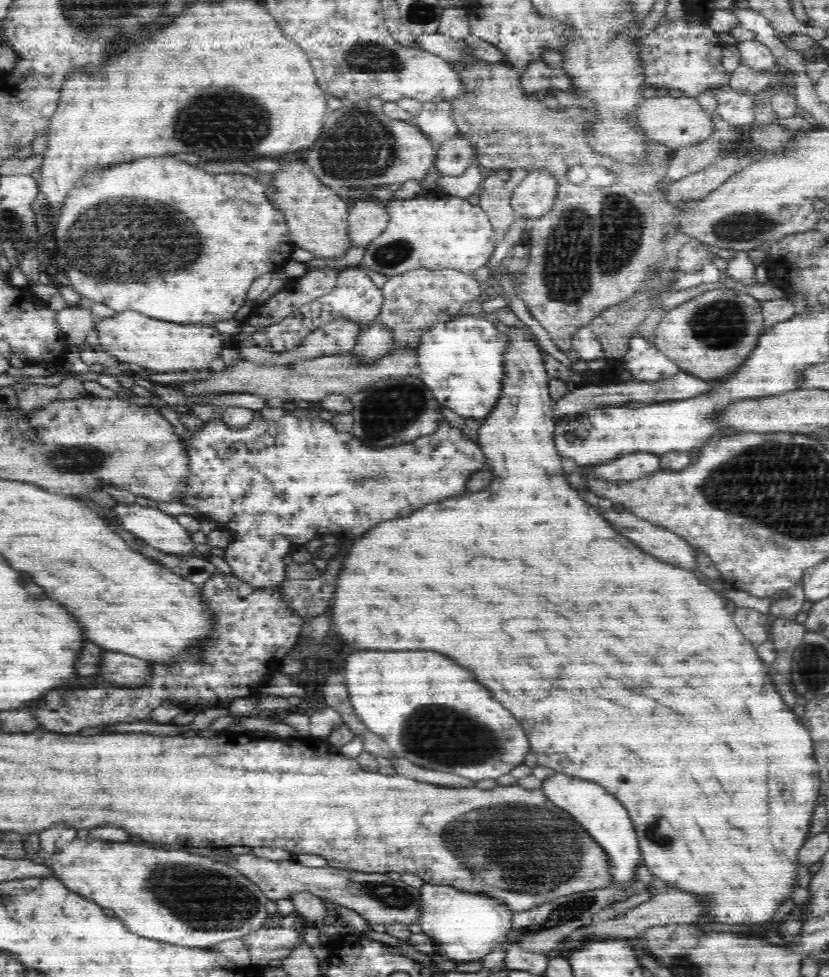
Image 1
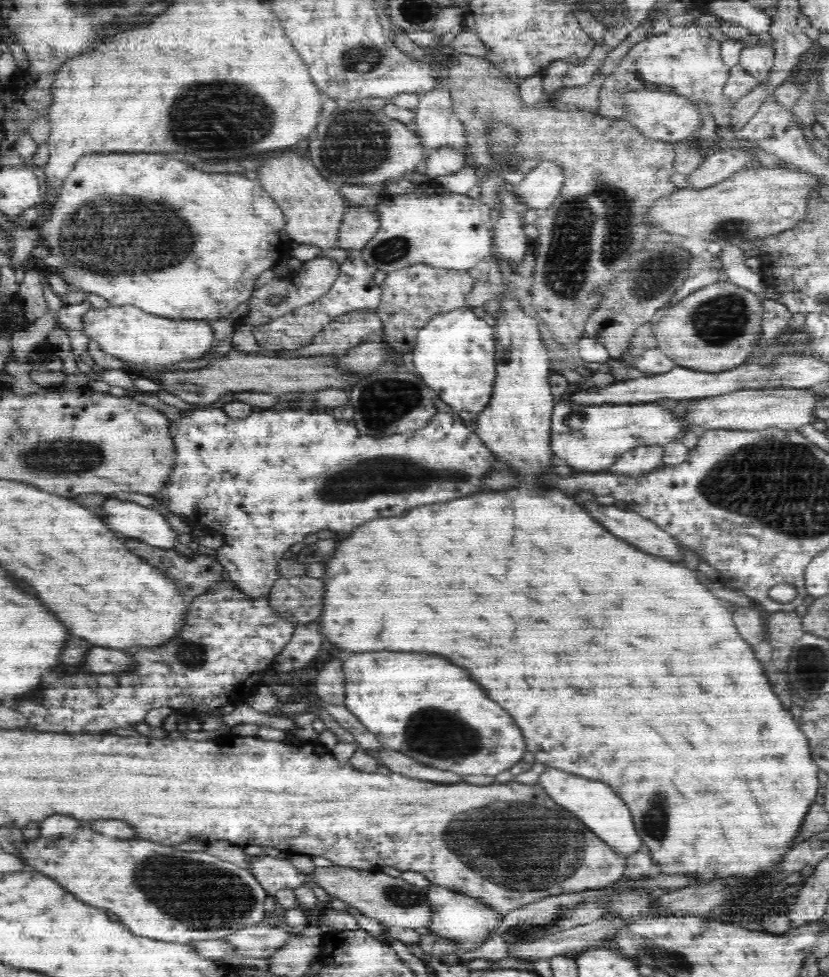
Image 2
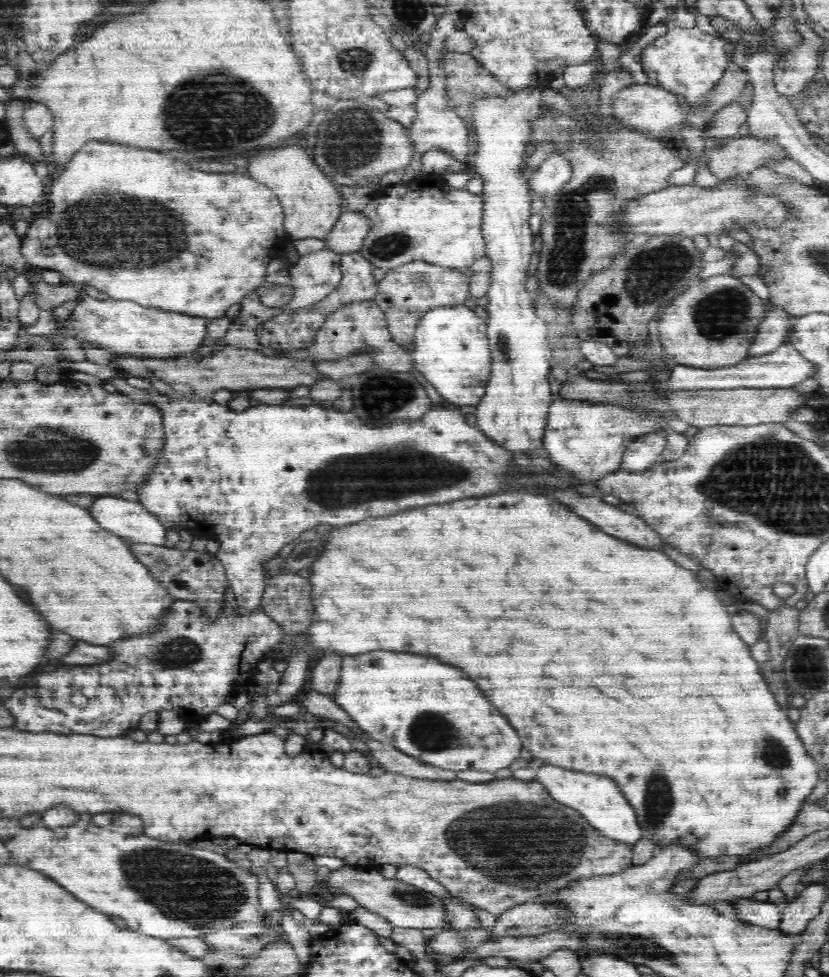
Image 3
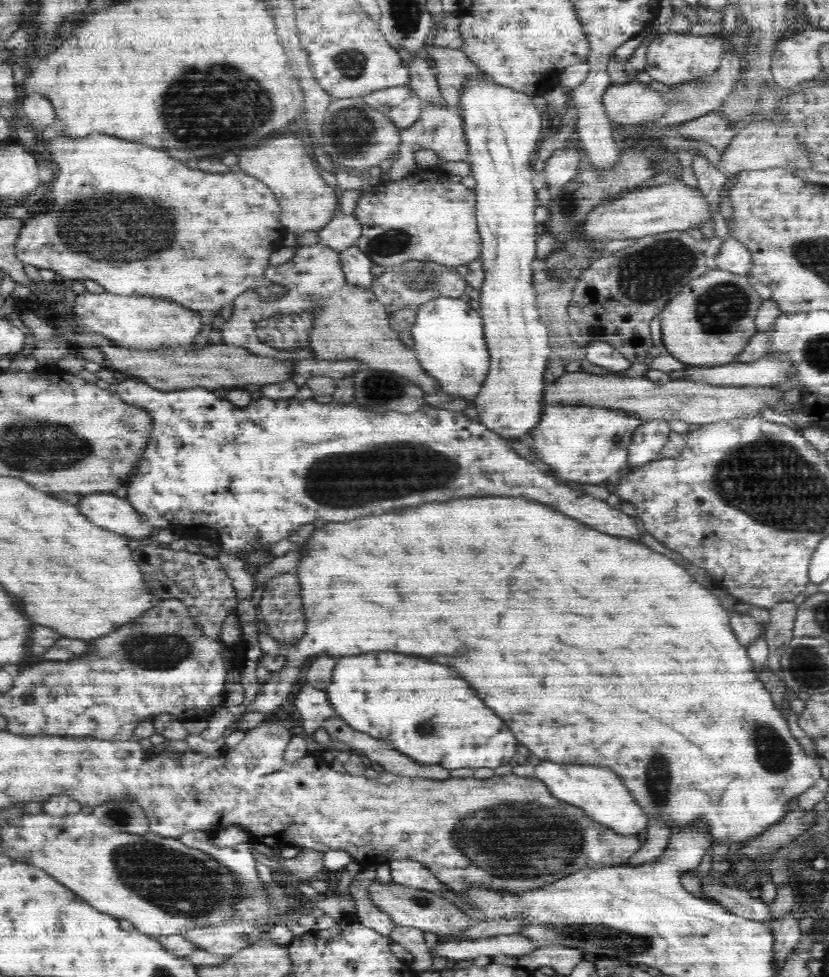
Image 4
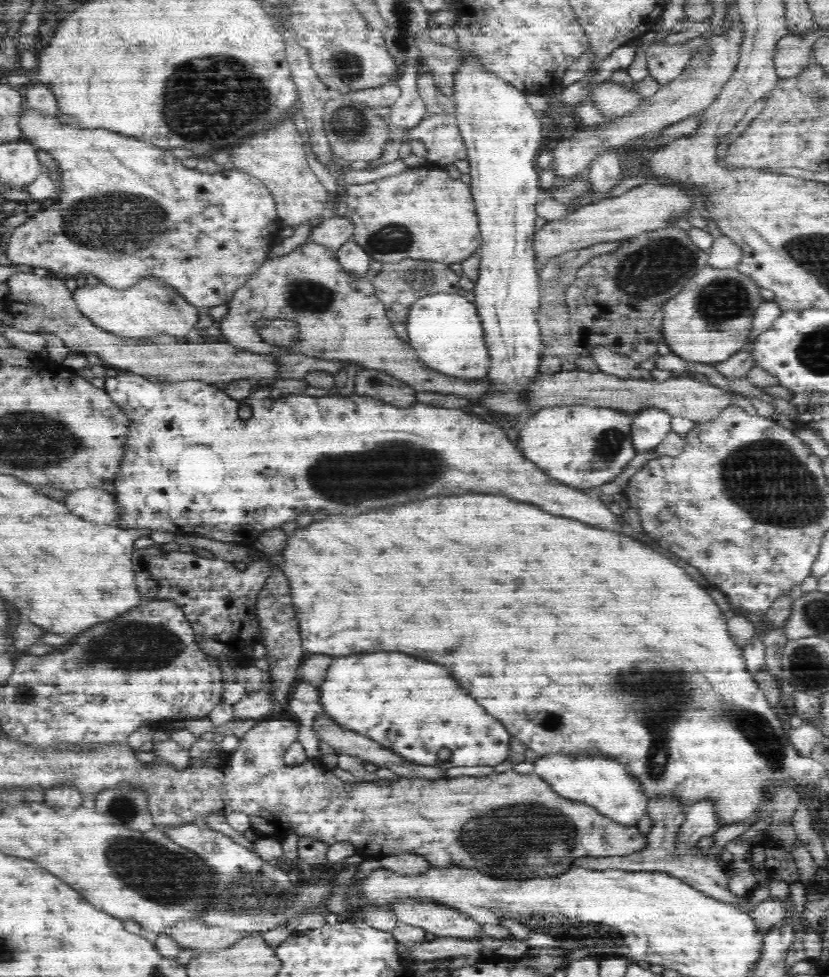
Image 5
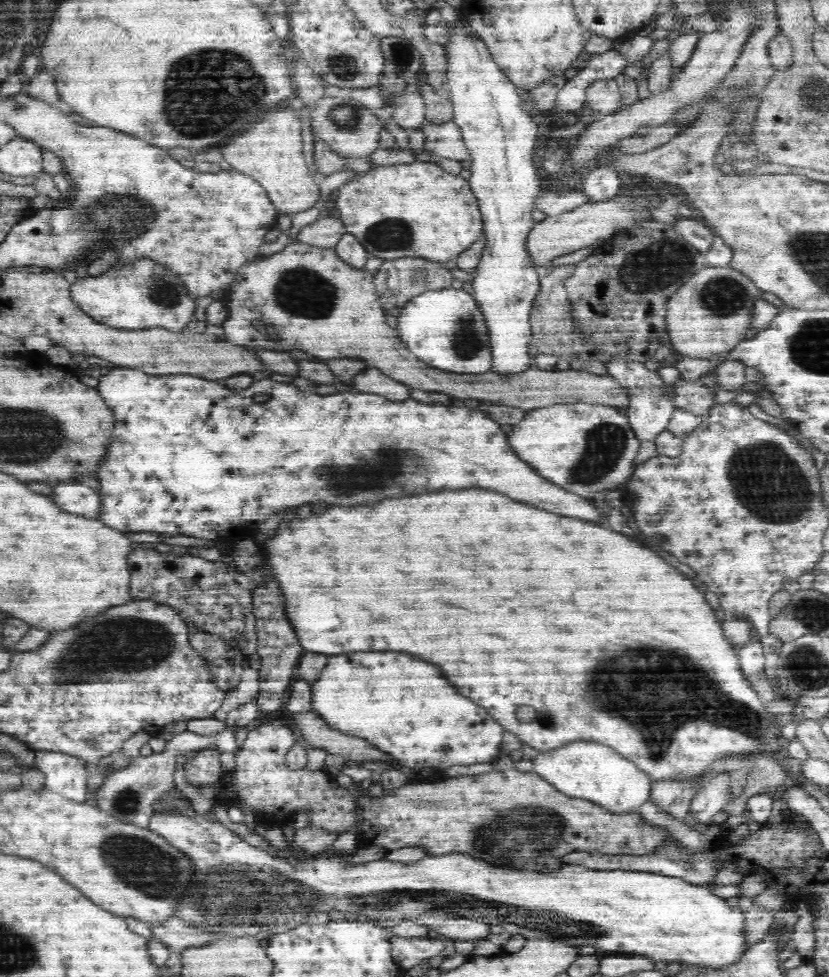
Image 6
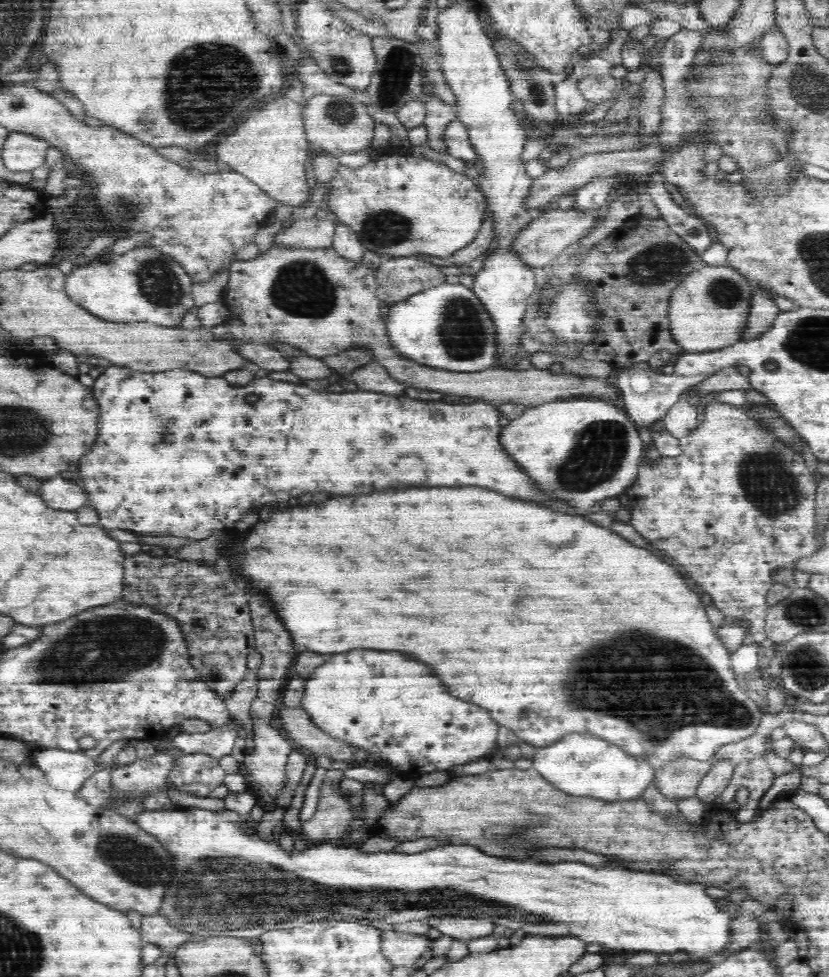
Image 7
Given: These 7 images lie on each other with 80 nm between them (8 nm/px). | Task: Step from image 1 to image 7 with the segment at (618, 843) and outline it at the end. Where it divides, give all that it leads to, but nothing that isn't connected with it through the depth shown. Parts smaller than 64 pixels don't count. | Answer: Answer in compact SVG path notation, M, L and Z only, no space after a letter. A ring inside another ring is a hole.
M572 732L566 736L558 736L553 744L536 749L533 767L546 780L554 782L564 792L574 792L580 796L598 796L604 800L626 800L640 796L648 782L655 780L652 764L642 756L632 756L620 746L596 736L596 734L580 734Z

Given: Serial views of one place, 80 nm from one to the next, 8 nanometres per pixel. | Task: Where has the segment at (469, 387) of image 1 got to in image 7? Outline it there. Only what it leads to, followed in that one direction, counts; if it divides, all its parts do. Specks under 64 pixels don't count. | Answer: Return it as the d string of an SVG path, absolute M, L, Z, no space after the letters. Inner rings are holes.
M444 280L442 284L388 304L388 315L382 318L383 330L386 331L387 343L390 344L391 350L402 356L402 359L433 370L476 372L490 368L492 359L500 348L500 328L487 310L473 289L461 283L449 284Z

